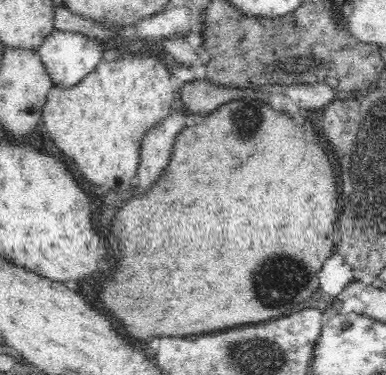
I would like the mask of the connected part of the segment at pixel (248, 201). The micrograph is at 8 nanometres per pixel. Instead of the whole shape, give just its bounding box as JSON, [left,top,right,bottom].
[99,97,340,340]

